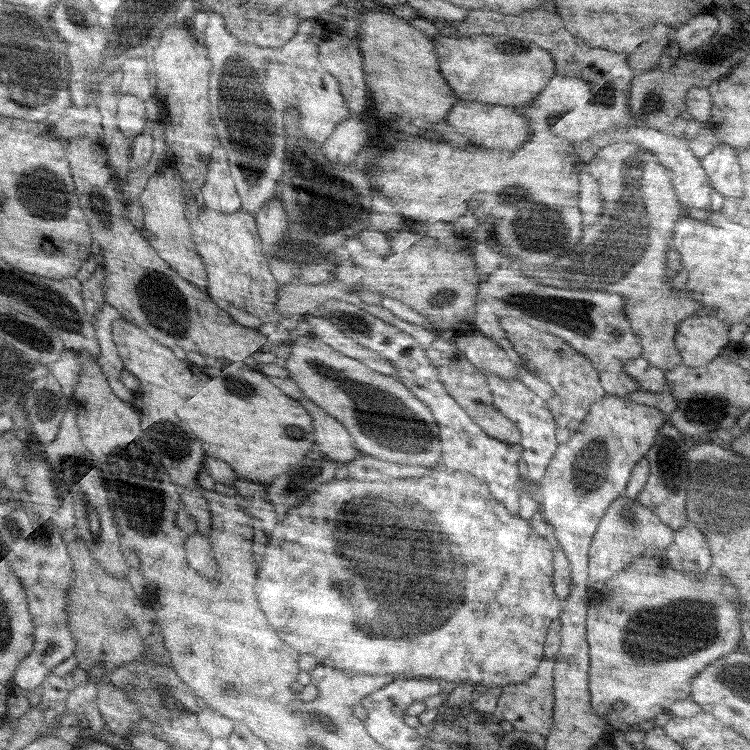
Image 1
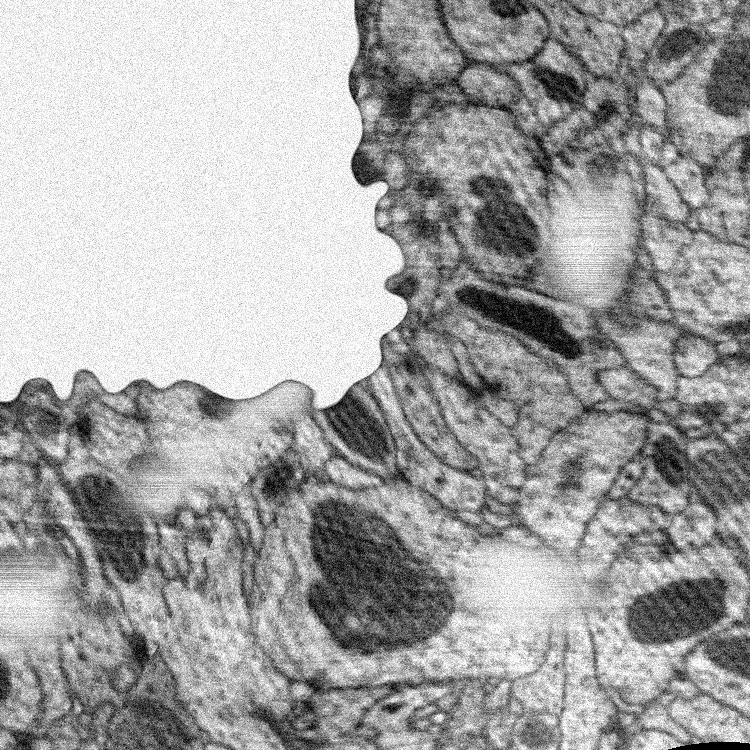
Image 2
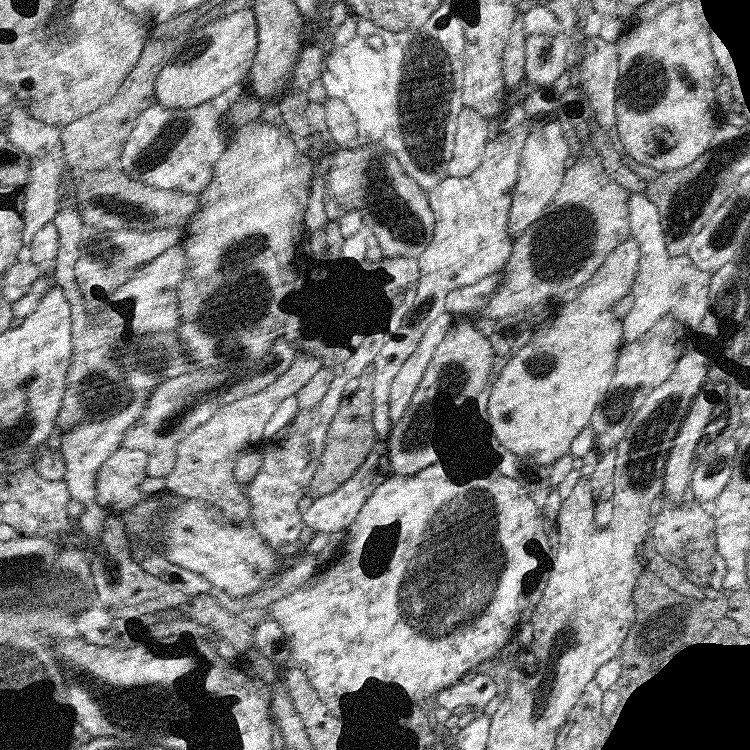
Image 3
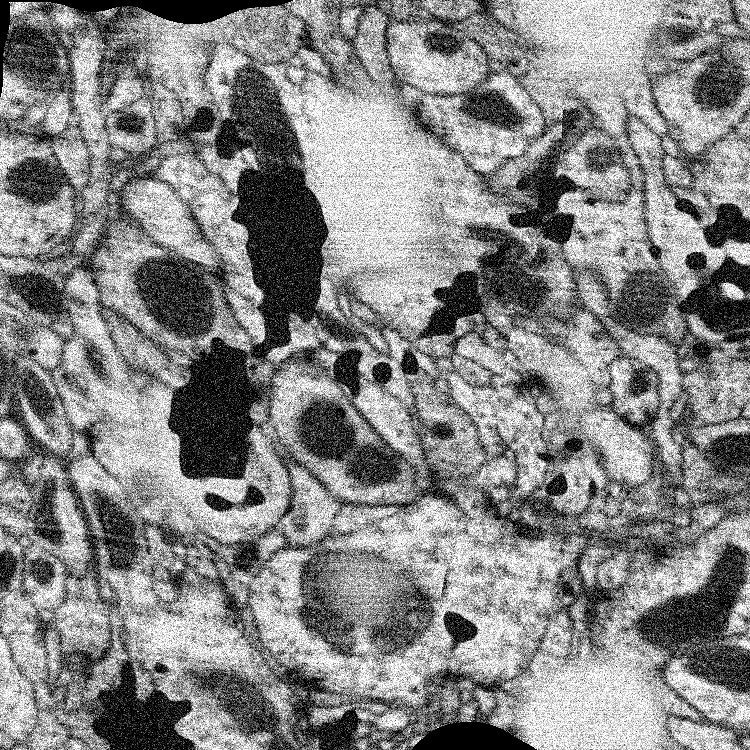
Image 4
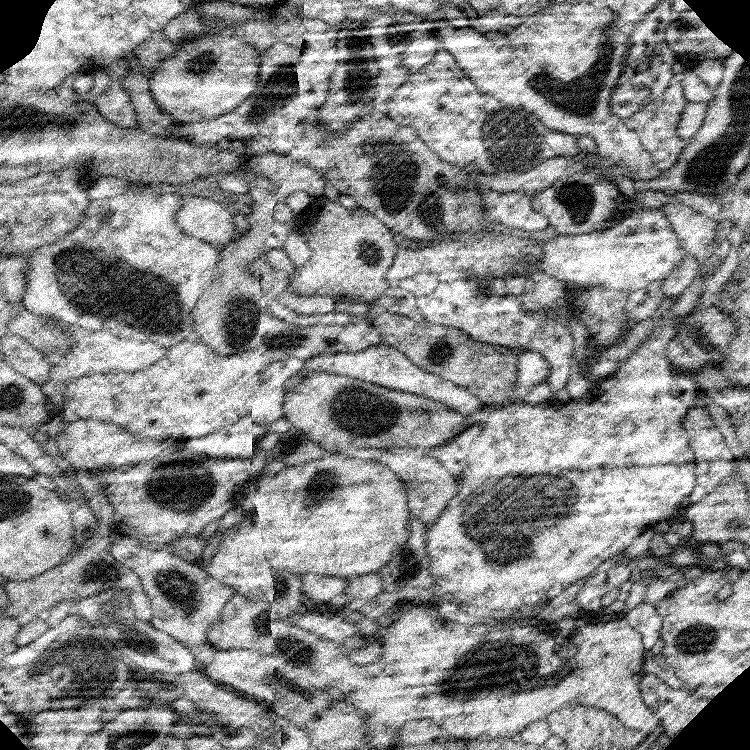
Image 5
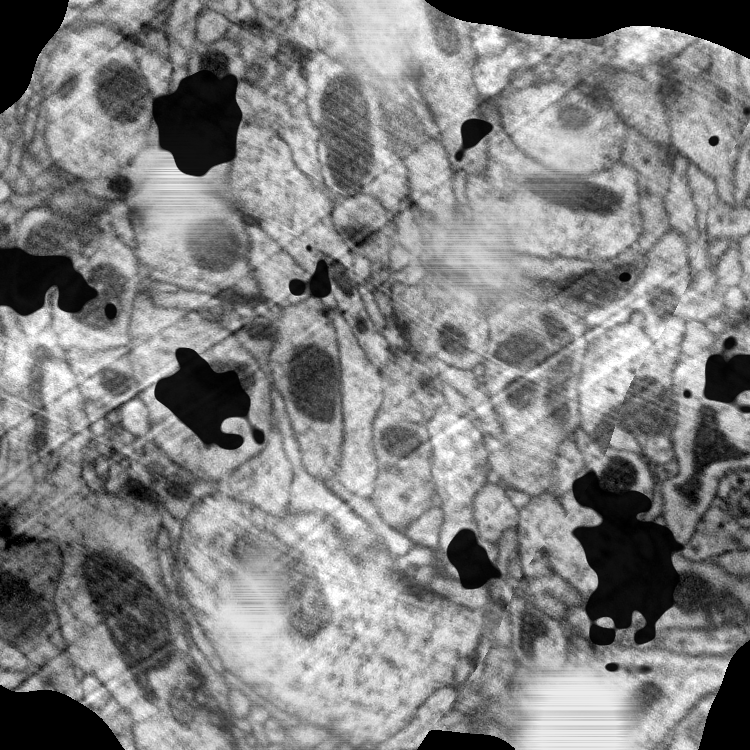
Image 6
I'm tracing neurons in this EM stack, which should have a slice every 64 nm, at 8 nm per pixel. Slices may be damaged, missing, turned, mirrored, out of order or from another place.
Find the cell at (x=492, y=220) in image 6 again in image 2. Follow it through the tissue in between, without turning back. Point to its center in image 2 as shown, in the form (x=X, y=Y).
(x=550, y=87)

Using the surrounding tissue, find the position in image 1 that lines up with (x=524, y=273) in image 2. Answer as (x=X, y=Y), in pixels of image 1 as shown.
(x=559, y=273)

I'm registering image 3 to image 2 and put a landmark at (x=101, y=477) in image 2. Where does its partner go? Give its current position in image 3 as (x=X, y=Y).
(x=665, y=396)

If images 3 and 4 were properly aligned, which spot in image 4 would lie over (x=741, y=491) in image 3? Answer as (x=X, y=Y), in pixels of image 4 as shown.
(x=14, y=600)

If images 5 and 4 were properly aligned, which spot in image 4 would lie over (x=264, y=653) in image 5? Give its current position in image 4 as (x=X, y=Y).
(x=127, y=498)

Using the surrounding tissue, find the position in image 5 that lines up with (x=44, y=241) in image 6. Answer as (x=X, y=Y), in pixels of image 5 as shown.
(x=104, y=608)

